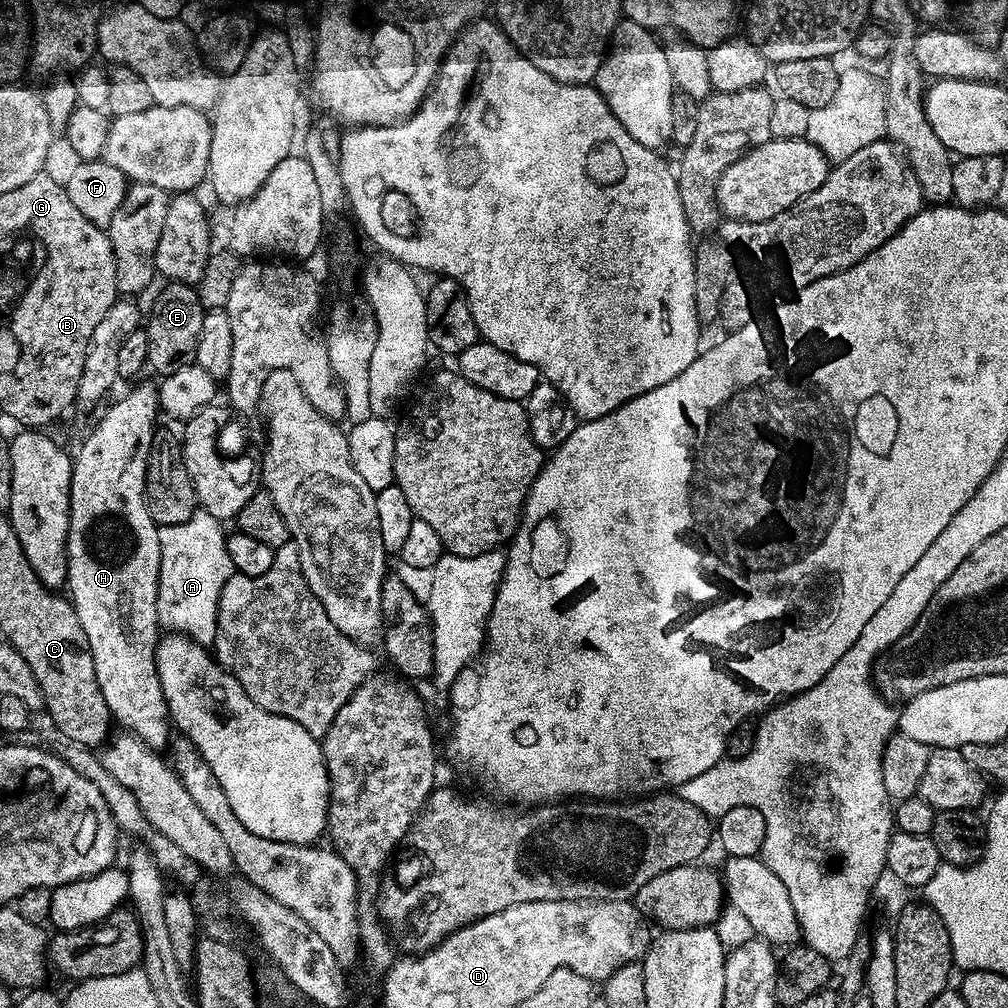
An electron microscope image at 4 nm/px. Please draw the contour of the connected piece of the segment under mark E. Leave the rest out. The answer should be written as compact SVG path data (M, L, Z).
M168 282L160 297L152 304L152 313L146 316L148 333L148 368L163 378L180 367L191 365L196 359L198 334L202 332L205 309L195 287L190 284Z

